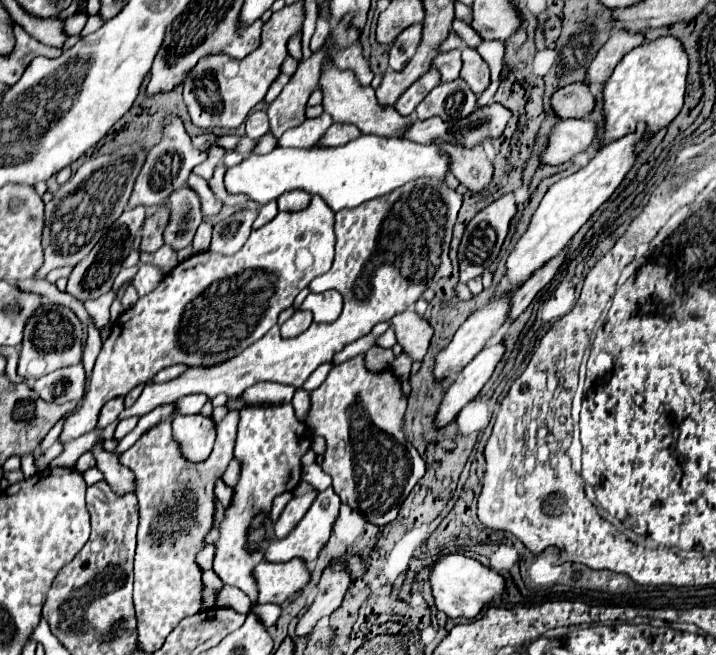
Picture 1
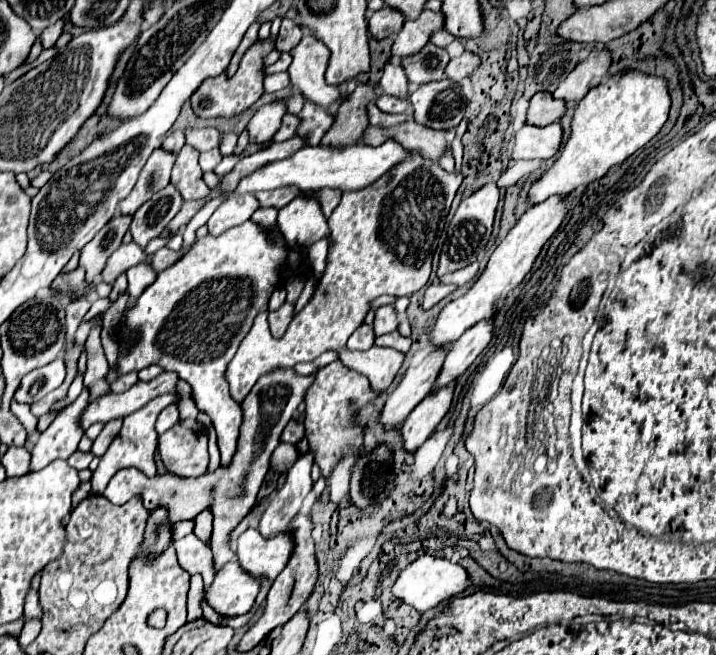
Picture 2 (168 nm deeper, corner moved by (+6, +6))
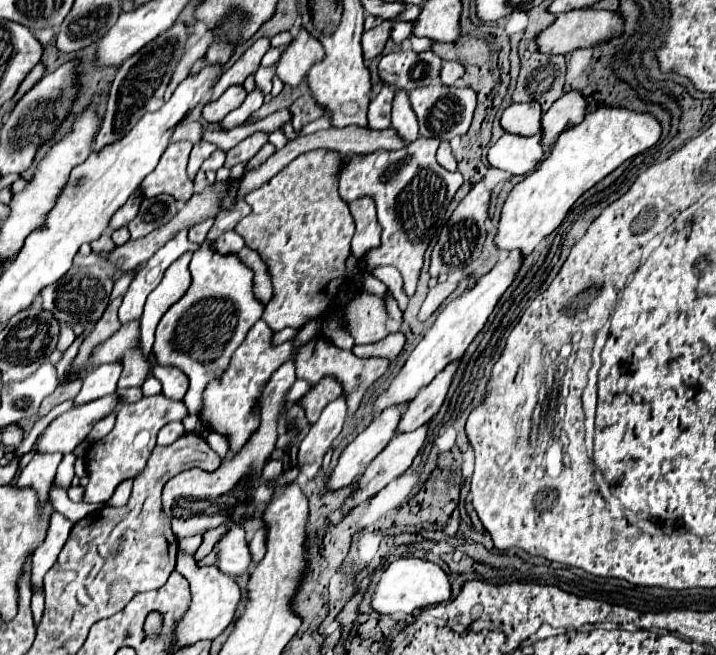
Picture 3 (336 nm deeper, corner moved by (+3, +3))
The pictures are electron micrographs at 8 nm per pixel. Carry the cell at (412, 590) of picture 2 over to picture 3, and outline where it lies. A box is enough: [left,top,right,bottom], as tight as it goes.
[371,557,451,617]

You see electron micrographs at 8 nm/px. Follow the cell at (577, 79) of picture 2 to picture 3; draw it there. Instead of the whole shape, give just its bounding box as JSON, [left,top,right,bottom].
[541,89,587,151]

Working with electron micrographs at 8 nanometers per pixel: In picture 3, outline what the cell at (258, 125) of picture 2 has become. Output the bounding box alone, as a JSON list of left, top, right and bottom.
[225,131,269,167]

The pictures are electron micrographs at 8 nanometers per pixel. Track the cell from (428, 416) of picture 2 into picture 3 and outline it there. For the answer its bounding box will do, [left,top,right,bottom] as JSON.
[331,423,429,523]

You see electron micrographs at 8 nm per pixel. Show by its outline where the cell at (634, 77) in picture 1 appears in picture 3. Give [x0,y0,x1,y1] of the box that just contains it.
[495,105,661,255]

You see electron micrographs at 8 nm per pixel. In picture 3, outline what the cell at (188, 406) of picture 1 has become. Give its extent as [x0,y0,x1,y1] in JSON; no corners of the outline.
[157,421,185,445]

